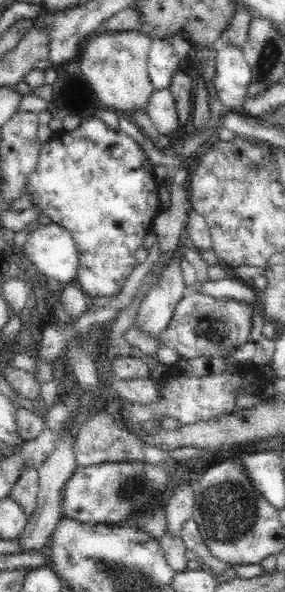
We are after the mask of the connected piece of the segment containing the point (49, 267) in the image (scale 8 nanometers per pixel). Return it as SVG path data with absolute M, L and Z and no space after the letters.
M51 223L46 226L40 225L37 230L30 233L24 246L25 256L31 265L36 267L39 277L55 282L74 282L78 275L79 253L74 240L66 228Z

